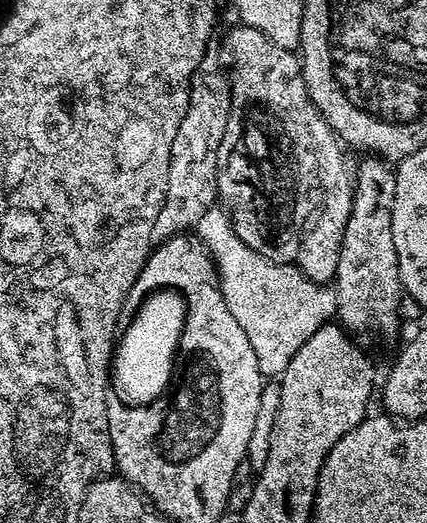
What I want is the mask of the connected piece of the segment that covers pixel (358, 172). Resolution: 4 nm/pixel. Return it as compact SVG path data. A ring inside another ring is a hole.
M370 155L354 169L354 199L350 223L342 239L334 278L336 317L349 334L373 333L392 337L400 325L400 304L406 301L394 251L392 208L396 198L396 170L389 162Z

